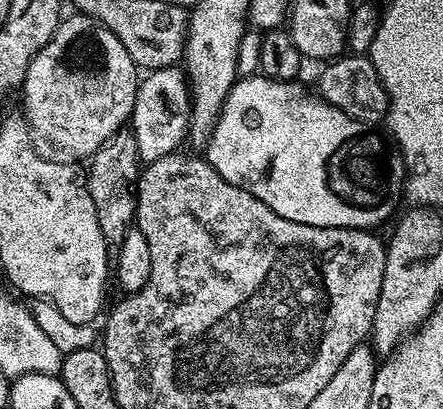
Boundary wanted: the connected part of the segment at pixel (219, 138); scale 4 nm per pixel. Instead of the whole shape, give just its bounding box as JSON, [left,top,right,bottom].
[203,73,405,229]

